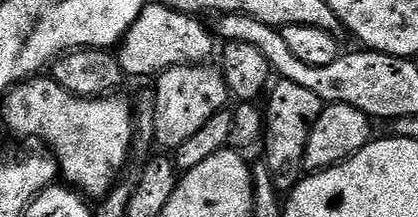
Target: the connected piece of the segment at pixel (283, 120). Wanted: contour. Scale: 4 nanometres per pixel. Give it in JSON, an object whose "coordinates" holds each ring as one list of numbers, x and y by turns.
{"coordinates":[[282,79,274,82,266,101,267,162,265,162,265,168,271,174,271,182,274,183,276,190,290,191,299,184,304,176,303,156,307,150,311,128,315,126,317,119,322,115,325,102,317,99,317,95,313,95,313,91,308,91,298,83,289,83]]}

